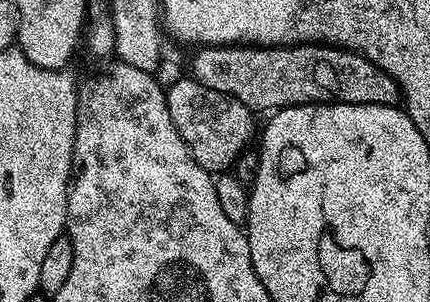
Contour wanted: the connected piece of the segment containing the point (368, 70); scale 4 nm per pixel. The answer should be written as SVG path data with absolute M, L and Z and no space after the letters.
M212 44L199 47L195 52L198 53L191 58L190 68L188 64L188 72L193 79L198 80L212 90L220 90L220 94L228 94L232 98L236 98L245 108L249 108L258 114L261 114L261 112L270 114L279 108L291 108L297 104L371 104L372 106L388 106L392 108L400 100L398 83L388 74L384 74L384 70L380 70L380 66L368 62L368 58L364 58L360 54L349 52L347 48L336 48L333 44L295 44L292 48L264 48L252 44Z

